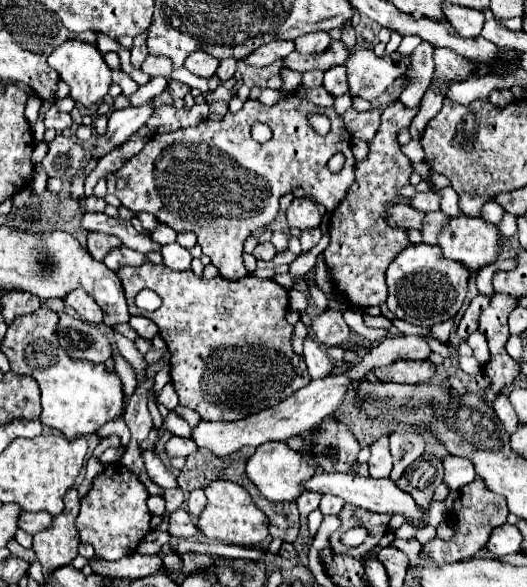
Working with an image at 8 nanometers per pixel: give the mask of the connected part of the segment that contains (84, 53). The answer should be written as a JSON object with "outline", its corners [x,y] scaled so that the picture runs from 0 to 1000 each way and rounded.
{"outline":[[[129,66],[125,73],[118,73],[95,97],[91,97],[91,111],[99,118],[110,121],[114,135],[121,141],[129,141],[133,148],[133,165],[152,175],[156,182],[178,182],[182,175],[190,175],[201,162],[205,162],[205,152],[213,145],[213,121],[209,114],[201,111],[194,90],[171,77],[171,73],[159,73],[152,66]]]}

